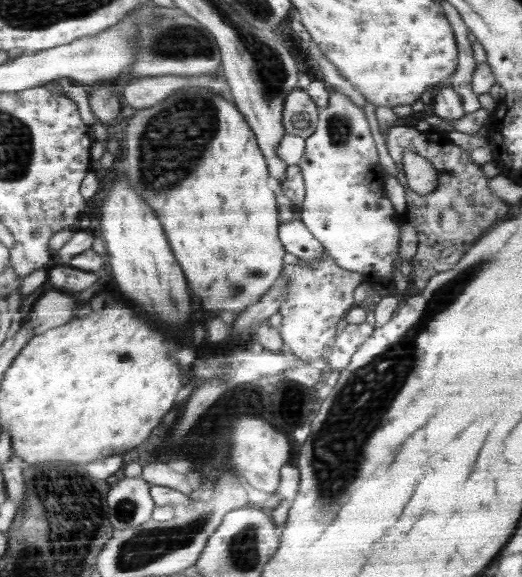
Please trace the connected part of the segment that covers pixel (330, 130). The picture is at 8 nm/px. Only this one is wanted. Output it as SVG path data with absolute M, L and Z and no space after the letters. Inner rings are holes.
M331 89L328 104L321 110L318 128L305 139L305 151L302 160L298 162L305 183L305 197L303 210L297 217L322 243L325 252L338 266L363 274L364 277L392 278L394 264L403 262L398 258L398 220L390 200L384 198L384 180L387 179L387 172L378 162L374 138L362 112L364 110L354 104L349 96Z

